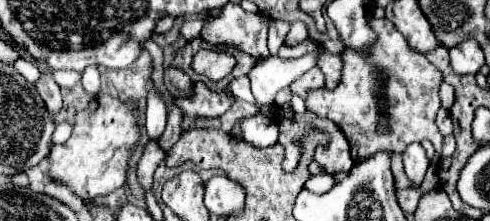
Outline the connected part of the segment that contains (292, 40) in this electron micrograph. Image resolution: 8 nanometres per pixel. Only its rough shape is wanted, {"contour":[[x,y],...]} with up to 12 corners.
{"contour":[[303,22],[291,24],[285,44],[297,46],[307,38]]}

